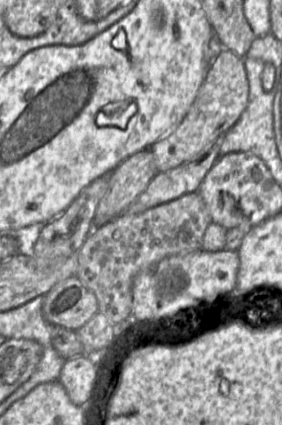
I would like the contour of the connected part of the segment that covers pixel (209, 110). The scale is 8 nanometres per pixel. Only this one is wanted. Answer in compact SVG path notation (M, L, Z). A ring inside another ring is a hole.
M223 48L209 65L198 94L181 123L150 148L147 148L151 149L154 155L158 172L165 172L182 165L208 147L219 135L225 134L239 120L242 112L245 110L248 103L248 95L249 84L243 58Z

